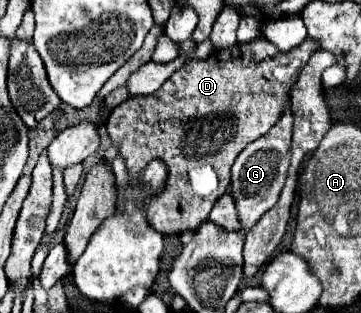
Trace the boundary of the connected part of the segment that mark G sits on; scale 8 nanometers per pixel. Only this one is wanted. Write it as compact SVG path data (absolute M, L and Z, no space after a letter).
M290 106L284 108L280 122L276 122L268 134L248 144L242 154L236 158L232 166L232 184L230 190L236 198L236 208L244 230L250 230L264 212L268 212L276 202L284 188L288 166L290 166L290 140L292 140L292 110Z

